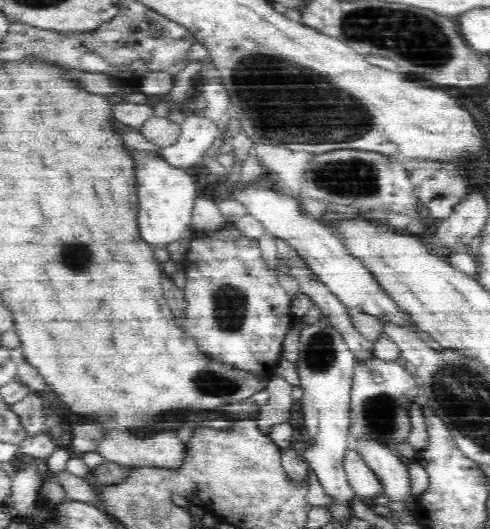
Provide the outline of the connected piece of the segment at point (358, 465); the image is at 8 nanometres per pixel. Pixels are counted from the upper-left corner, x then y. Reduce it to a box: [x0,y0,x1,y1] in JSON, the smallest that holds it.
[343,449,386,499]

